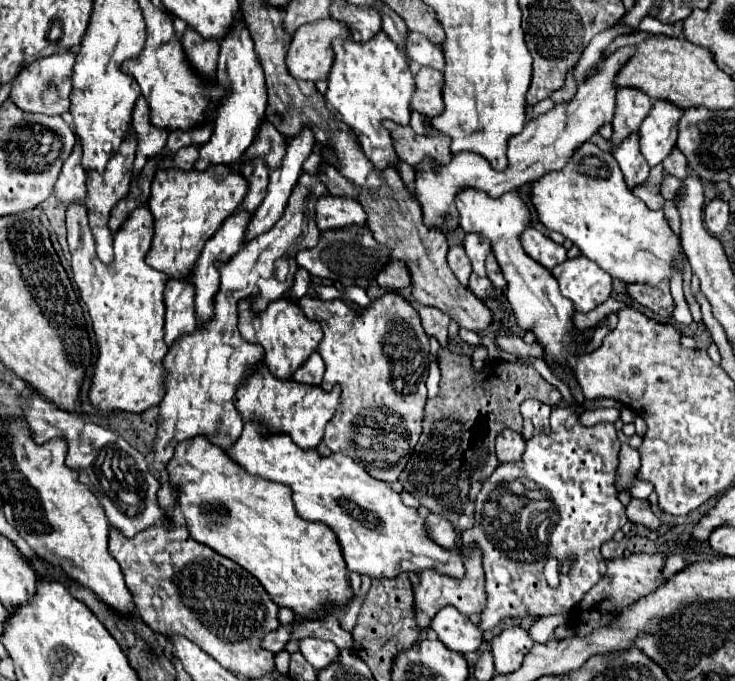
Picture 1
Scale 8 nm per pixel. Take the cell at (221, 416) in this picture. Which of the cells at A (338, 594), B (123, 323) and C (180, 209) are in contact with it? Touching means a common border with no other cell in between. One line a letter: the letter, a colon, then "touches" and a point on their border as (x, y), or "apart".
A: touches (173, 454)
B: touches (164, 342)
C: touches (181, 277)

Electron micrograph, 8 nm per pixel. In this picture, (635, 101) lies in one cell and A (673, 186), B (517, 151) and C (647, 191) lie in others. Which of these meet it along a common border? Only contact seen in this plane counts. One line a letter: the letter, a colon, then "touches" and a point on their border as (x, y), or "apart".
A: apart
B: touches (615, 104)
C: apart

